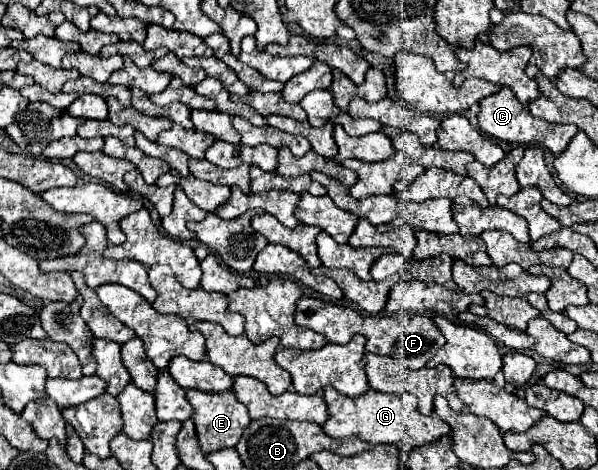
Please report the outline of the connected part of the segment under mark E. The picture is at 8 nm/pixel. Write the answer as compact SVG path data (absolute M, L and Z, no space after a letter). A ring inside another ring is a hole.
M186 391L188 401L194 407L194 425L196 425L196 435L200 439L200 445L206 453L212 451L220 451L226 447L236 447L236 443L242 437L242 431L246 429L246 425L250 425L250 417L246 407L234 397L234 391L226 391L226 393L204 393L204 391Z

